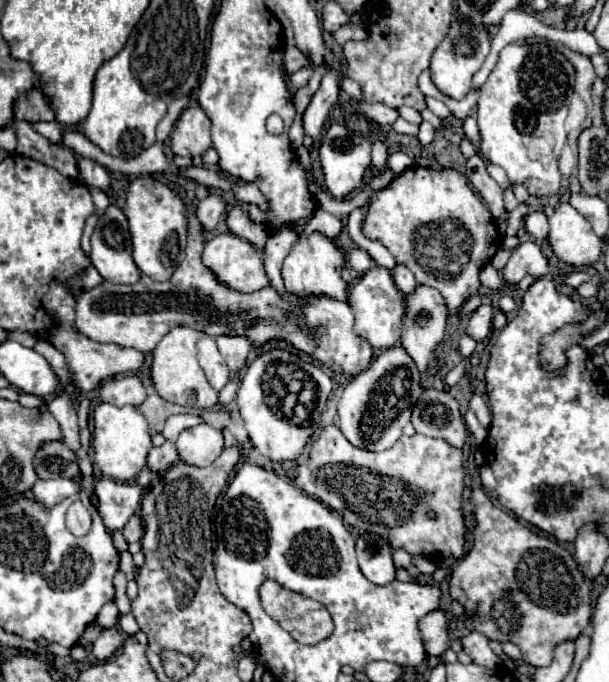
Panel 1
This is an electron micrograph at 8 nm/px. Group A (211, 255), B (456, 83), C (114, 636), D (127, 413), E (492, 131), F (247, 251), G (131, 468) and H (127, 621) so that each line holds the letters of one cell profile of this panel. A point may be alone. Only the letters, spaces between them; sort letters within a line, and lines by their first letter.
A F
B
C
D G
E
H

